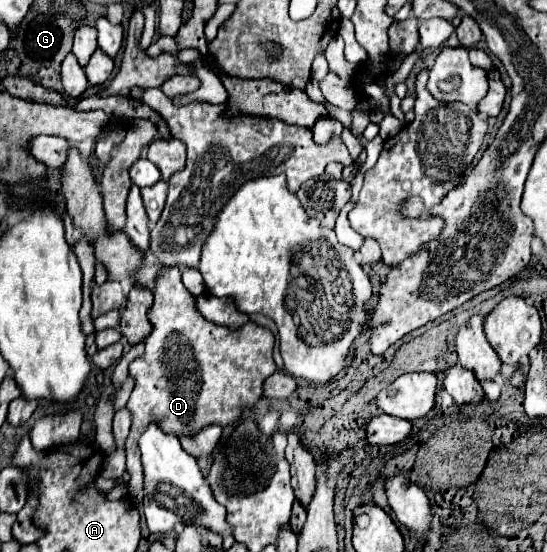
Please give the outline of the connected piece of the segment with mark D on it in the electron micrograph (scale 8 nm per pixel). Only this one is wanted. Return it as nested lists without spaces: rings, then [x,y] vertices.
[[[178,265],[160,267],[156,275],[156,285],[154,285],[154,303],[148,309],[148,321],[152,325],[152,331],[144,339],[146,349],[138,359],[130,363],[130,373],[136,379],[136,385],[126,403],[126,407],[132,411],[132,427],[130,427],[130,435],[126,439],[124,451],[126,451],[126,469],[132,475],[128,483],[130,497],[136,503],[140,503],[144,493],[140,449],[136,449],[136,441],[140,433],[144,433],[144,429],[148,427],[148,421],[156,421],[160,429],[164,429],[166,433],[176,433],[176,435],[192,433],[192,429],[202,429],[204,425],[210,425],[210,423],[232,425],[242,417],[246,409],[250,409],[262,397],[264,379],[276,371],[276,363],[272,359],[272,347],[276,337],[266,327],[256,325],[252,321],[240,325],[238,329],[204,321],[204,317],[200,317],[196,309],[192,309],[192,295],[188,293],[188,289],[184,289],[180,281]]]

